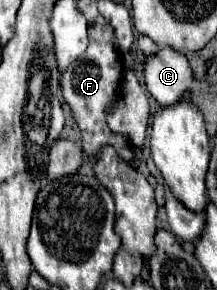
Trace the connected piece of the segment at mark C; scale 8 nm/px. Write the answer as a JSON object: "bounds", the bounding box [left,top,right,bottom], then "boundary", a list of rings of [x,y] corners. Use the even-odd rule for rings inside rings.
{"bounds":[140,46,192,106],"boundary":[[[168,46],[154,54],[142,54],[140,64],[146,90],[160,106],[176,104],[192,86],[192,68],[186,56]]]}

